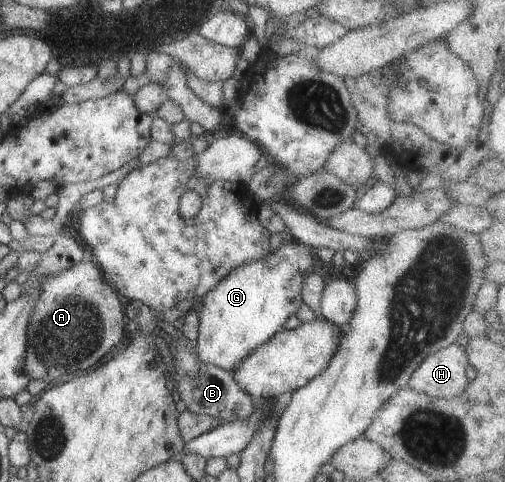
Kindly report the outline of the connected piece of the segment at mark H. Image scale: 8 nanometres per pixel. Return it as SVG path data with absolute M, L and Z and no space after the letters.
M453 343L426 357L412 373L412 378L408 381L407 387L430 398L451 399L458 397L469 385L465 375L468 366L469 362L465 347L458 343Z

